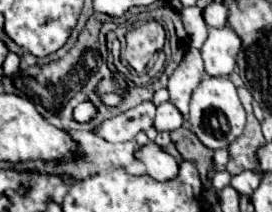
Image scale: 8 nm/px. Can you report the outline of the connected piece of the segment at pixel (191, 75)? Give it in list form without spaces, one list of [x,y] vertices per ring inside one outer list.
[[[189,47],[185,51],[183,61],[177,65],[177,69],[169,75],[167,81],[167,91],[169,91],[169,101],[179,109],[185,121],[189,121],[189,101],[197,85],[203,81],[205,69],[201,61],[201,53],[195,47]]]

